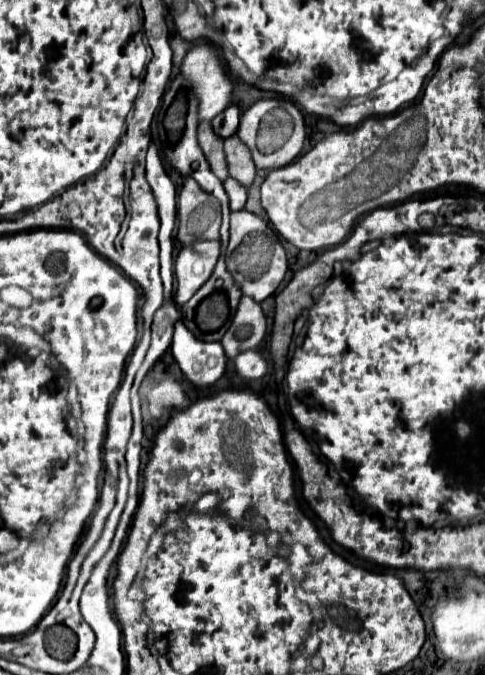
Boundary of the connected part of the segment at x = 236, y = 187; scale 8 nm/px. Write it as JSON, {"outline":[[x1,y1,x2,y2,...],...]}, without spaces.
{"outline":[[227,178,223,182,223,188,227,190,227,196,229,196,229,206,231,206,231,212,237,212,245,206,247,202,247,188,241,186,239,182,235,182,233,178]]}

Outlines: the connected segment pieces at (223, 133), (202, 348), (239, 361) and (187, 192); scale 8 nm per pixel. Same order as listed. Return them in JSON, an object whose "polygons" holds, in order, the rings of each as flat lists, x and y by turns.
{"polygons":[[[231,104,229,108,225,108,219,116,215,116,211,120,211,126,219,138,233,136,237,132,237,126,239,126,239,108,235,104]],[[181,320,175,326,171,352,179,370,195,388,211,388,225,372,227,360,221,344,195,338]],[[247,350,235,358,235,372,245,380,257,380,267,372,267,362,257,350]],[[187,178,177,204,177,240,189,246,195,240,217,240,221,210,217,198,203,192,193,178]]]}

